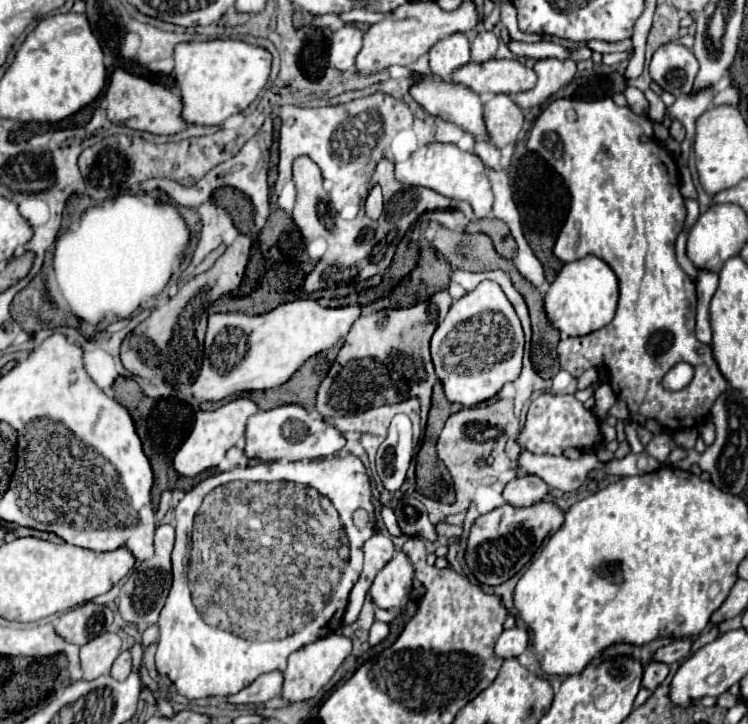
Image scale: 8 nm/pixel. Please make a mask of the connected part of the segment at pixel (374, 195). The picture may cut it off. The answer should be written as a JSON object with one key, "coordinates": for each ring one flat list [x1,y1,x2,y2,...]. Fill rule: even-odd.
{"coordinates":[[376,185,370,194,368,194,368,200,366,200,366,214,372,218,372,220,378,220,384,212,384,199,382,190,379,185]]}

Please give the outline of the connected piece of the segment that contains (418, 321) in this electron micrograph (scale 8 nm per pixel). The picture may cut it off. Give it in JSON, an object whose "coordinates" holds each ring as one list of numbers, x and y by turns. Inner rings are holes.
{"coordinates":[[442,290,430,300,410,308,388,308,360,316,352,324,338,358,318,388,316,410,324,418,332,418,364,412,372,408,372,404,394,404,418,396,422,400,422,422,426,422,432,388,438,382,430,358,430,338,438,328,438,318,442,320,450,306,452,296]]}

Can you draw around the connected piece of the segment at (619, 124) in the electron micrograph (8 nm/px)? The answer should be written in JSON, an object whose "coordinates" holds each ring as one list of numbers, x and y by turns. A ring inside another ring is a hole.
{"coordinates":[[562,98,562,100,554,100,540,116,538,120,534,122,532,130,530,130,530,136,528,136,528,150,534,150,538,152,542,158,546,158,552,168,564,178,568,190,570,190,570,196,572,196,572,204,570,204,570,212,568,212,568,218,566,218,566,224,562,226,560,234,558,234,558,240,556,240,556,246,554,246,554,254,562,260,562,262,572,262,572,260,580,260,588,254,594,254,598,258,602,258,604,262,610,264,610,268,616,272,618,276,618,282,620,282,620,300,618,300,618,310,616,310,616,316,614,320,596,330,596,332,590,332,586,336,568,336,568,338,562,338,560,344,558,344,558,358,560,358,560,366,564,370,568,370,574,378,578,378,584,370,588,368,594,368,594,366,604,366,608,370,608,378,610,378,610,386,614,390,614,394,618,396,618,400,626,402,630,414,640,414,644,418,652,418,656,420,660,426,666,426,666,428,674,428,674,430,682,430,682,428,694,428,698,424,704,422,704,418,708,416,710,408,712,408,712,402,728,388,728,382,726,378,722,376,722,372,718,370,718,364,712,356,712,348,698,342,696,334,694,334,694,328,696,328,696,288,694,288,694,280,680,268,680,264,676,262,676,256,674,256,674,242,676,242,676,236,682,232,682,226,684,226,684,220,686,220,686,206,684,206,684,198,680,194,680,182,678,182,678,166,676,166,676,158,654,138,654,130,652,130,652,122,644,116,638,116,634,114,630,108,620,108,612,102,612,98,602,98,602,100,594,100,594,102,580,102,580,100,568,100,568,98],[640,136,648,136,648,142,640,142],[678,362,688,362,692,368,694,368,694,378,692,382,678,390,678,392,670,392,662,386,662,378,664,374]]}

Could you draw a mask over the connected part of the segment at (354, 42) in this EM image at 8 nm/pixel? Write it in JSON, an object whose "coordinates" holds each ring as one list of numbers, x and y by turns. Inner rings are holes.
{"coordinates":[[346,24,338,32,330,36,330,52,328,60,338,70,348,70,354,66,356,56,360,52,360,44,364,40,364,32,354,24]]}

